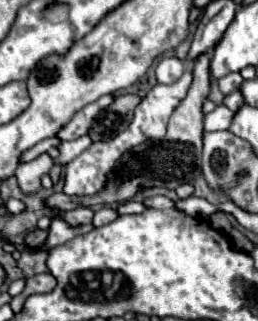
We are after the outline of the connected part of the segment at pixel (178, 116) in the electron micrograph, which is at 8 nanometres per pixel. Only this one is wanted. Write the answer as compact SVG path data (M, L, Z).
M204 53L194 63L194 81L188 89L186 99L174 109L168 131L160 141L152 141L148 145L140 143L138 147L130 149L122 155L122 159L116 163L114 171L110 171L106 179L106 187L90 197L70 197L66 193L54 193L48 197L48 207L58 207L60 211L70 211L76 207L90 207L90 205L106 205L106 207L118 207L126 201L134 199L144 189L154 187L166 187L176 189L182 183L192 183L202 175L202 135L204 135L204 123L202 123L202 103L208 97L210 91L210 55Z

